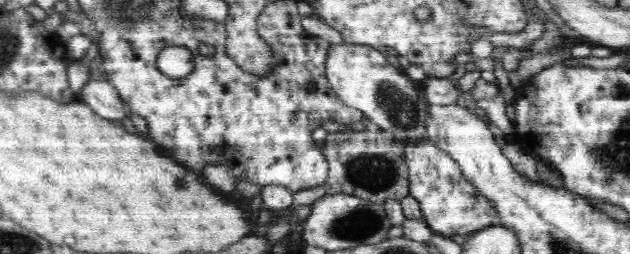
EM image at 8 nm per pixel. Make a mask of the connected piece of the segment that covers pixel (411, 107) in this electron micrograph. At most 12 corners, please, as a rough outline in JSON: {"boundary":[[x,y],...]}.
{"boundary":[[333,45],[336,96],[399,144],[427,138],[427,104],[384,50]]}

